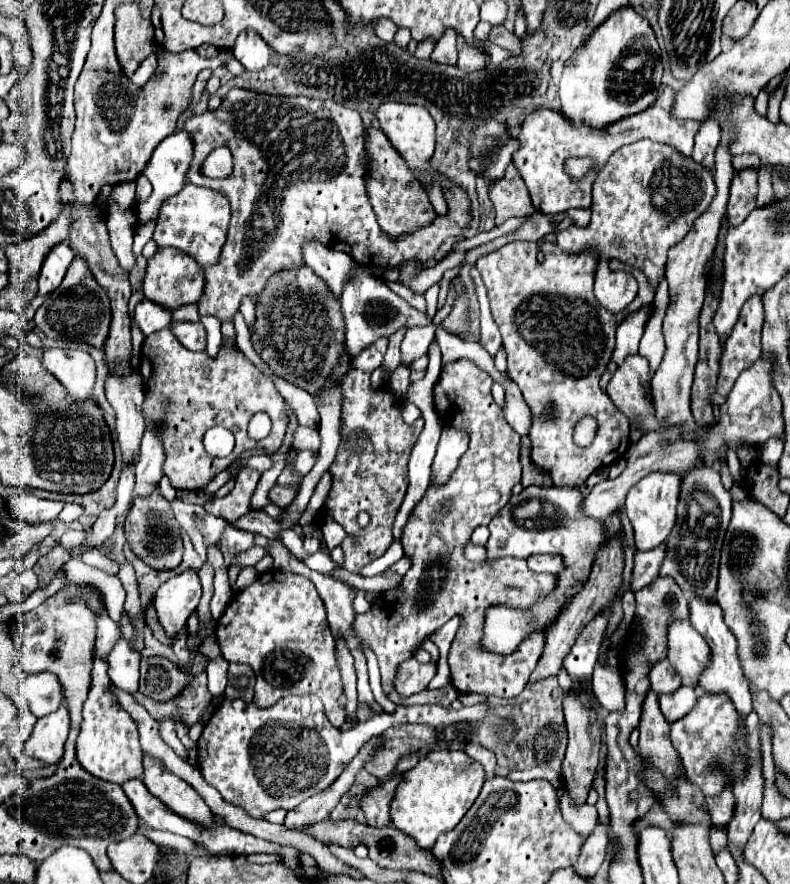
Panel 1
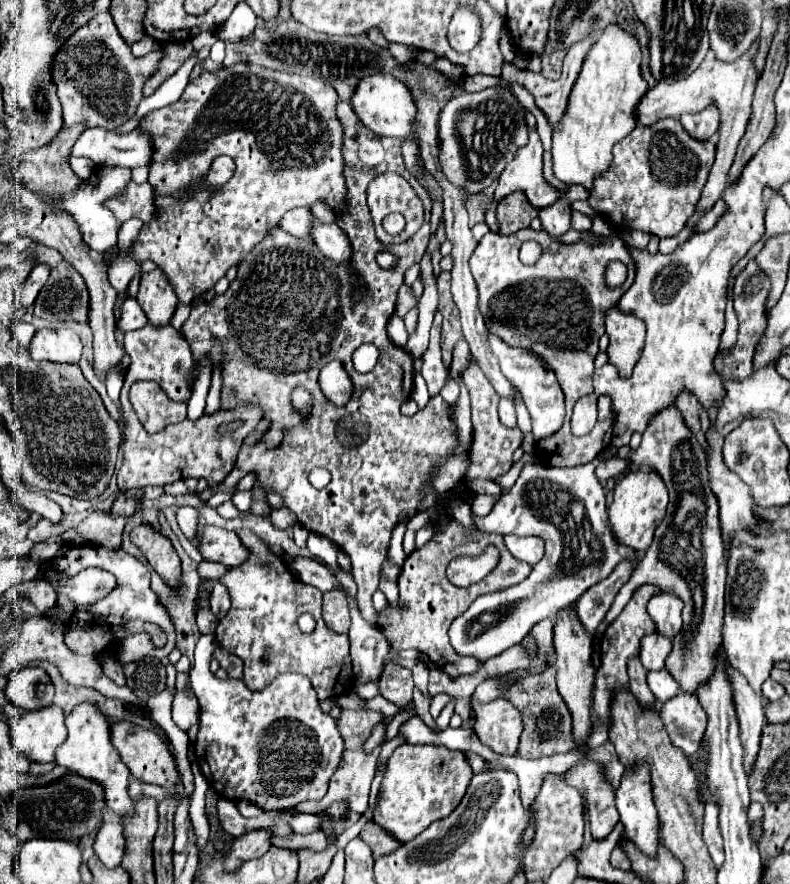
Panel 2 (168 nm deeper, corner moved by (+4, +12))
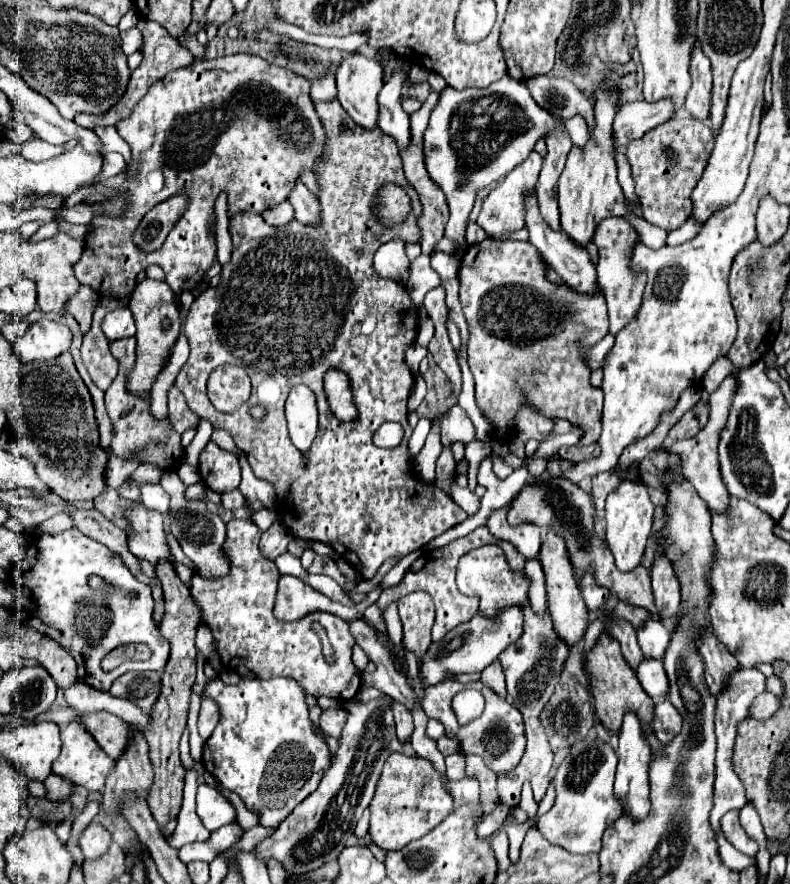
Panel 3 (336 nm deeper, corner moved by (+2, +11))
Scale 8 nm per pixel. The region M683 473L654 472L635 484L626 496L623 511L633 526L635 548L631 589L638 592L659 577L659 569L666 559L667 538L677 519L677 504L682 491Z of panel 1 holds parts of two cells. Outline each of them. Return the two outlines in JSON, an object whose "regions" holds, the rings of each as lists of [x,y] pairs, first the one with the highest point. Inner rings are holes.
{"regions":[[[[654,472],[635,484],[626,496],[623,511],[633,526],[637,551],[650,551],[667,541],[677,519],[677,504],[682,491],[683,473]]],[[[667,541],[650,551],[636,551],[634,556],[631,589],[638,592],[641,588],[649,586],[659,577],[659,569],[666,559]]]]}

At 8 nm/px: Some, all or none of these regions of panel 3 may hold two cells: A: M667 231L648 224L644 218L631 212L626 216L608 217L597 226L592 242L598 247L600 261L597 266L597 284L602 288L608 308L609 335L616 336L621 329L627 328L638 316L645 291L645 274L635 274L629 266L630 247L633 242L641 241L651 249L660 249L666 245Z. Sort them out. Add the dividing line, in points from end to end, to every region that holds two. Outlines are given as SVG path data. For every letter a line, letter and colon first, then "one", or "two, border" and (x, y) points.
A: two, border (625, 216), (624, 218), (633, 227), (639, 239)

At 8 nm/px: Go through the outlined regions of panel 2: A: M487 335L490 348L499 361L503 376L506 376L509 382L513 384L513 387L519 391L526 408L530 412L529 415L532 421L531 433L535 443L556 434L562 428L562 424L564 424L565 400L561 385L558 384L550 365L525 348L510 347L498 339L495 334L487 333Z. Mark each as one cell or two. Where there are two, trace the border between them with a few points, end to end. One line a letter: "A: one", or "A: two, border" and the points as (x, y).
A: one

